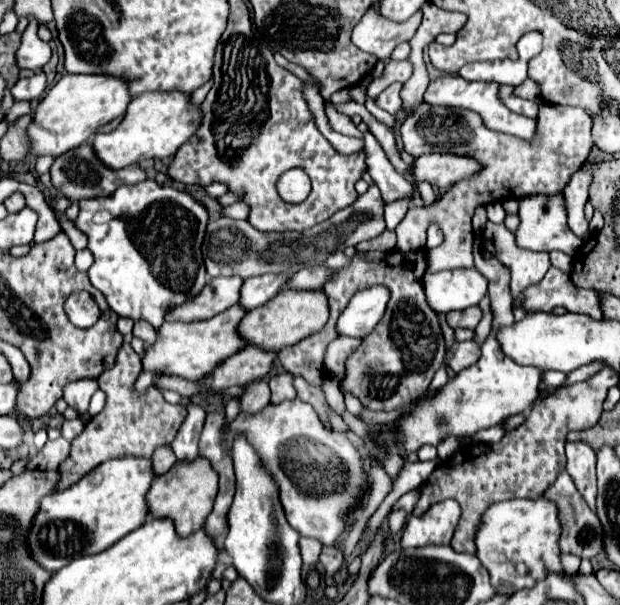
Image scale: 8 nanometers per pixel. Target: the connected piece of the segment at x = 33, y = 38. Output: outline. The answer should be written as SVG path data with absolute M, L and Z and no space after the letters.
M29 17L29 25L23 33L23 41L17 51L19 69L41 69L51 57L49 45L37 37L37 27L39 27L37 19Z

